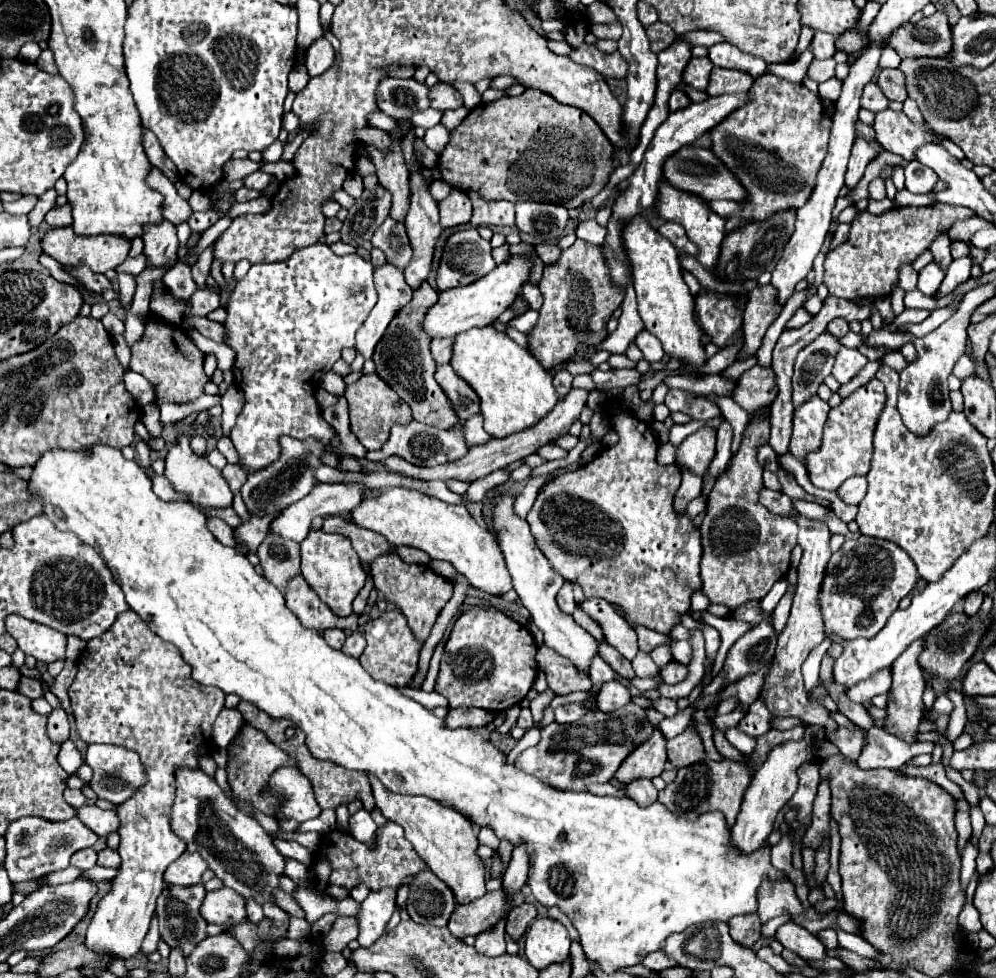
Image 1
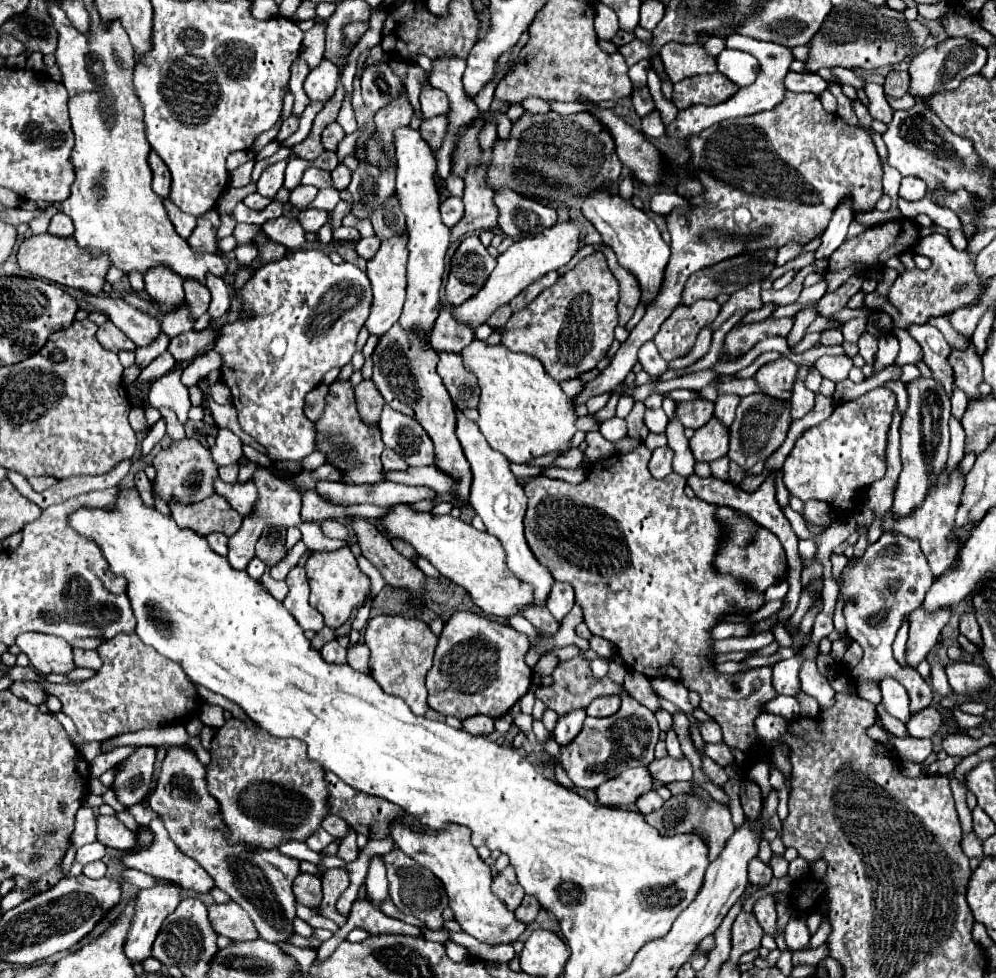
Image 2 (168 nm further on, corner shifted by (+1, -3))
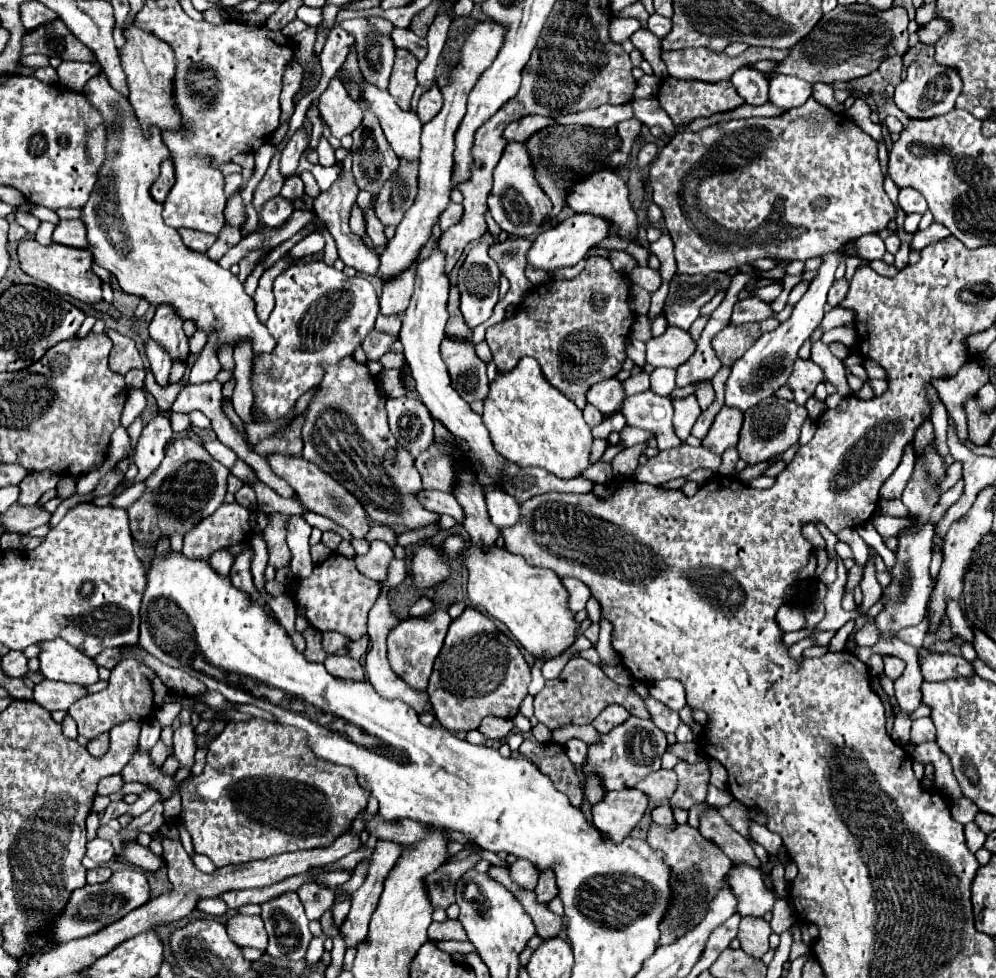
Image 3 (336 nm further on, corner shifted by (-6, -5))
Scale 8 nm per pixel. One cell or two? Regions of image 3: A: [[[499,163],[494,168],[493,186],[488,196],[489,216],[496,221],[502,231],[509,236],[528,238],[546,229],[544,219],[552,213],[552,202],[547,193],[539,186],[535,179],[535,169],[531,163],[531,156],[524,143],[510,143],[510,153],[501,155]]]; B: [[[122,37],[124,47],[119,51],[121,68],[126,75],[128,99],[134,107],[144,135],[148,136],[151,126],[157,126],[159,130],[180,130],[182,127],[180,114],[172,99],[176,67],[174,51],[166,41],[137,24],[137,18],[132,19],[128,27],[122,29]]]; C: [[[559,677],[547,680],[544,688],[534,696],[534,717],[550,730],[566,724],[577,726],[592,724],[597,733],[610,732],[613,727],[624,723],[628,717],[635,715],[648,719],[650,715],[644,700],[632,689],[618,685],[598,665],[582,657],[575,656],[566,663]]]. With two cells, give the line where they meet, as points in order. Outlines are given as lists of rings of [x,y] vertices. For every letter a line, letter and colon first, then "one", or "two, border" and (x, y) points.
A: one
B: one
C: two, border (631, 714), (621, 704), (612, 703), (608, 704), (591, 723)

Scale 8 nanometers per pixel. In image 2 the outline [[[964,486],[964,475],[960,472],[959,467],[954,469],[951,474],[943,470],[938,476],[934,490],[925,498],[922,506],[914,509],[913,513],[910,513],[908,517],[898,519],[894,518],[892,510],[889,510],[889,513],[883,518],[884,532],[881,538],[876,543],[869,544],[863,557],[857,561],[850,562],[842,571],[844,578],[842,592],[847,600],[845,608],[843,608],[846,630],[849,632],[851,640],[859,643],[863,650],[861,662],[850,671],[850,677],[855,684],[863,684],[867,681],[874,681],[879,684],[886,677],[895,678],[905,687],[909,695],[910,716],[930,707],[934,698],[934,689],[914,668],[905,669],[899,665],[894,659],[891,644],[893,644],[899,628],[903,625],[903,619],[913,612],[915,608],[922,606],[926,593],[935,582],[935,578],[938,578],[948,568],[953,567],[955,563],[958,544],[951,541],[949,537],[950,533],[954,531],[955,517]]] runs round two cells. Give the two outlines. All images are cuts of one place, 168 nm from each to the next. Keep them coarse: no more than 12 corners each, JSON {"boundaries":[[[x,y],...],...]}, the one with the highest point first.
{"boundaries":[[[943,470],[908,517],[883,518],[884,532],[919,540],[938,578],[955,563],[951,541],[964,486]],[[883,532],[842,571],[855,684],[895,678],[910,716],[934,689],[892,653],[935,576],[919,540]]]}

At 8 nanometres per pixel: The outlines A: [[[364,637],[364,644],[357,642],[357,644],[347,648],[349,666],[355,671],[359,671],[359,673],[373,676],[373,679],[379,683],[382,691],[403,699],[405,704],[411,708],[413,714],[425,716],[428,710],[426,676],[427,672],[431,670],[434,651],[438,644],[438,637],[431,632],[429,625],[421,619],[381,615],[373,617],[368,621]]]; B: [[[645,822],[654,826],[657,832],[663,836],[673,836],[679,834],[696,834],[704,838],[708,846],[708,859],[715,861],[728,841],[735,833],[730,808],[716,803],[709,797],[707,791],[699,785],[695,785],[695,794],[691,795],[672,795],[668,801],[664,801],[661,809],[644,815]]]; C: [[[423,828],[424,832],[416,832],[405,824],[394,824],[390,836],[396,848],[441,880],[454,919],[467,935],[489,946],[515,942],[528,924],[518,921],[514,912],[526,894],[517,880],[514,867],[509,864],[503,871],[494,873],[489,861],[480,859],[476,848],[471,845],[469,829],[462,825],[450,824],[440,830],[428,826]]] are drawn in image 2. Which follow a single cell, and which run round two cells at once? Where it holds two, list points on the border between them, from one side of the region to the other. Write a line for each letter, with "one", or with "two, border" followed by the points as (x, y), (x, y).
A: two, border (364, 644), (369, 651), (371, 675)
B: one
C: two, border (494, 873), (490, 888), (513, 911)

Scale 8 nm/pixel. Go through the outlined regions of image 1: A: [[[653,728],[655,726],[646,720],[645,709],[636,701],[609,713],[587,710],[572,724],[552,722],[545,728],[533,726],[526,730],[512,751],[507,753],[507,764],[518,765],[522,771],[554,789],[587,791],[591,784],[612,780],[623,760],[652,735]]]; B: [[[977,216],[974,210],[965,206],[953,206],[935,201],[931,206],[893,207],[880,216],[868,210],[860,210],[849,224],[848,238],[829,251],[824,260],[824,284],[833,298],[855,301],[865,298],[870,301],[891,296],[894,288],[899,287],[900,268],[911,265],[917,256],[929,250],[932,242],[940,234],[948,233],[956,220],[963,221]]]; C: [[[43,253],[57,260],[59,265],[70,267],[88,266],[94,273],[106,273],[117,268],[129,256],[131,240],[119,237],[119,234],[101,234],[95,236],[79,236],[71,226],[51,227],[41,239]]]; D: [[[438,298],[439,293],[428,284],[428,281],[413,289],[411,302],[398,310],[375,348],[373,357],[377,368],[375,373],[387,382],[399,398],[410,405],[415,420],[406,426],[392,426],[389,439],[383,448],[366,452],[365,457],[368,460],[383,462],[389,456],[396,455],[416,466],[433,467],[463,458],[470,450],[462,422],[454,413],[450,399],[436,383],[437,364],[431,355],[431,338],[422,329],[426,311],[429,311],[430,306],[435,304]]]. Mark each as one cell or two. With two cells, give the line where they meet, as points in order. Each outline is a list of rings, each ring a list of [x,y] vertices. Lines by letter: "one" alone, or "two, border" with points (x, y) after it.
A: two, border (540, 728), (539, 740), (534, 745), (524, 749), (515, 758), (515, 763)
B: one
C: one
D: two, border (415, 420), (442, 428), (448, 428), (459, 422)

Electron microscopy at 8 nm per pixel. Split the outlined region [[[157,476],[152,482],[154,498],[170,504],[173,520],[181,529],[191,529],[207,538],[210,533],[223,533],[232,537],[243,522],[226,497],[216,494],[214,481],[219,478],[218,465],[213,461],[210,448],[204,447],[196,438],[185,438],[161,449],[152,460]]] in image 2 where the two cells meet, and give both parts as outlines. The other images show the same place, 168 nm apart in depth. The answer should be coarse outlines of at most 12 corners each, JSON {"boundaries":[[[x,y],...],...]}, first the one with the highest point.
{"boundaries":[[[185,438],[152,460],[154,498],[189,505],[216,494],[210,448]],[[226,497],[169,506],[177,526],[232,537],[243,522]]]}

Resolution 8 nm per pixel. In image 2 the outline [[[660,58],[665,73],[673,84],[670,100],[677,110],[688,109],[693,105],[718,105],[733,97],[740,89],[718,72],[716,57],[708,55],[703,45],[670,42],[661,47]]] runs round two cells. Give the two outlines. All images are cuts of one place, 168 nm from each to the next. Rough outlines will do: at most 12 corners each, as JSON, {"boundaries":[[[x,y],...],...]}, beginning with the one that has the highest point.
{"boundaries":[[[670,42],[660,58],[672,84],[718,72],[700,44]],[[719,72],[673,84],[677,110],[727,101],[739,89]]]}

